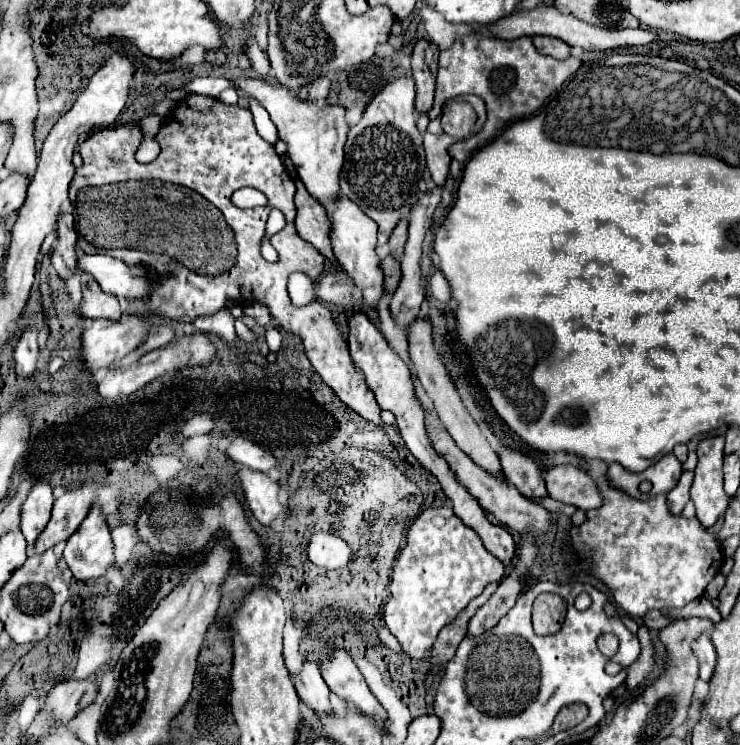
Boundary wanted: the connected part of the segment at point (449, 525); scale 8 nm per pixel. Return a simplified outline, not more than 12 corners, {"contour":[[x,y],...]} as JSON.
{"contour":[[448,503],[424,509],[390,575],[384,621],[422,659],[504,577]]}

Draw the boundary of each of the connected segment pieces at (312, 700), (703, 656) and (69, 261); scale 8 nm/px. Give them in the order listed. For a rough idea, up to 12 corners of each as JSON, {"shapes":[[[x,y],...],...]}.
{"shapes":[[[316,661],[292,677],[298,697],[318,713],[332,711]],[[710,635],[694,641],[700,679],[710,681],[716,669],[716,649]],[[60,213],[52,265],[62,279],[76,273],[74,217]]]}

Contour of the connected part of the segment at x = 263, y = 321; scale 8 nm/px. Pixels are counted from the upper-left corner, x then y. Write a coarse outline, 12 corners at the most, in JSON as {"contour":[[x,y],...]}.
{"contour":[[261,303],[243,308],[245,315],[263,327],[268,326],[272,316]]}

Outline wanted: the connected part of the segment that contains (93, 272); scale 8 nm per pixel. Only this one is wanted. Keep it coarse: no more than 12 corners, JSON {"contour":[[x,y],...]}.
{"contour":[[78,255],[78,269],[106,293],[142,299],[146,271],[108,255]]}

